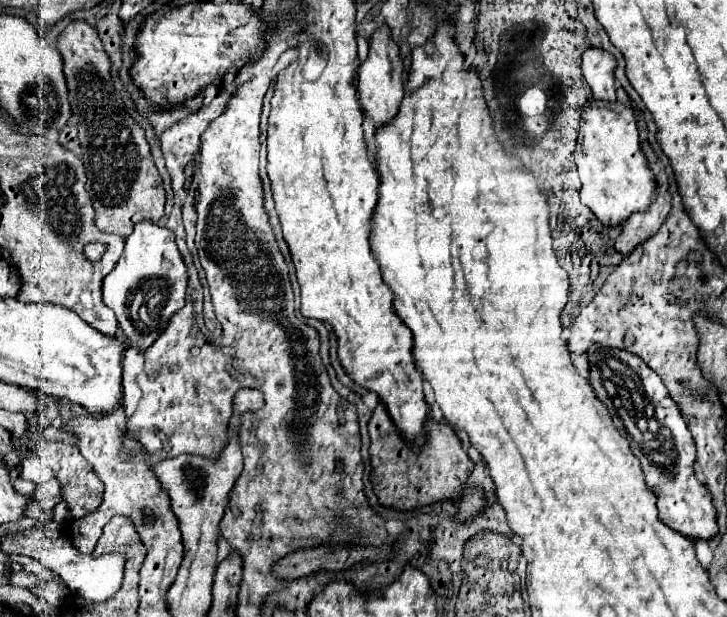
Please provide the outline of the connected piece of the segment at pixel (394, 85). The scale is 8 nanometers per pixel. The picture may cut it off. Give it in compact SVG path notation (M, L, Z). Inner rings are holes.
M383 26L381 30L377 30L373 34L369 56L361 64L359 70L361 72L359 72L359 88L357 90L359 90L361 108L375 122L375 126L381 128L395 118L395 114L401 106L401 100L403 100L403 80L401 80L403 64L401 64L399 50L397 50L395 42L391 40L391 34L389 34L387 26Z

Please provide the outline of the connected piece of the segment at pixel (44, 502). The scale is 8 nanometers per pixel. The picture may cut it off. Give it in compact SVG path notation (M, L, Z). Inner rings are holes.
M51 480L51 482L45 482L41 486L37 486L35 494L31 496L31 516L39 522L39 520L45 520L53 506L61 500L61 486L57 480Z

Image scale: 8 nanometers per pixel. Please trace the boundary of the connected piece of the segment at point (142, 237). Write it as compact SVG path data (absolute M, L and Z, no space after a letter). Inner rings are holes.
M151 222L135 224L133 234L125 240L125 250L117 262L117 266L103 280L103 302L115 312L119 326L127 338L127 344L145 352L151 342L167 328L171 316L185 304L185 288L187 288L187 268L175 244L175 234L167 228L155 226Z

